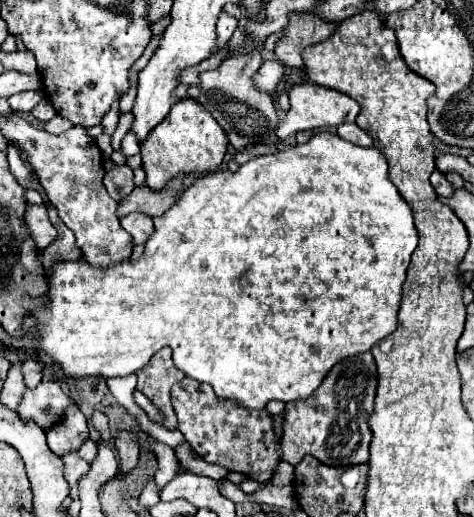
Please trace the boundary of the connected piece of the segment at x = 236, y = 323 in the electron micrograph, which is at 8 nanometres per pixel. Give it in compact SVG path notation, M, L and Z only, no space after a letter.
M318 132L318 134L314 134L306 144L302 144L302 146L292 146L292 148L282 150L282 152L272 154L272 156L258 156L258 158L252 158L252 160L248 160L246 164L242 164L236 172L230 172L230 170L216 170L216 172L210 172L210 174L198 178L188 190L184 190L184 194L178 198L178 202L176 202L168 212L164 212L160 218L154 220L154 228L156 228L156 232L148 238L144 256L142 256L140 260L136 260L136 262L126 260L126 262L122 262L122 264L110 266L108 270L100 270L100 268L96 268L96 266L90 266L90 264L84 262L84 260L76 260L76 262L54 262L54 264L52 264L52 274L46 276L46 288L48 288L46 294L42 294L42 296L38 298L40 304L38 304L32 312L26 312L26 316L24 316L22 328L24 328L26 336L36 338L36 340L38 340L38 350L44 352L48 358L52 358L52 362L54 362L56 366L60 366L68 378L90 378L90 376L118 378L118 376L136 374L140 368L144 368L144 366L150 362L150 358L152 358L152 354L154 354L156 350L160 350L162 346L170 346L172 352L174 352L174 364L176 364L176 368L182 370L186 376L190 376L190 378L194 378L194 380L198 380L198 382L210 384L210 386L214 388L216 396L220 396L220 398L226 398L226 400L232 400L232 402L236 402L236 404L240 404L240 406L244 406L244 408L256 408L256 410L262 410L270 400L280 400L280 402L284 402L284 404L296 402L296 400L306 400L306 398L322 384L324 376L330 372L330 368L332 368L334 364L338 364L340 360L344 360L344 358L348 358L348 356L356 356L356 354L368 352L376 342L384 340L386 336L390 336L390 334L396 330L398 326L397 315L402 298L402 282L404 282L404 278L406 278L406 268L408 268L408 264L410 264L410 254L412 254L412 250L414 250L416 244L418 244L418 232L416 232L416 228L414 228L412 210L410 210L408 202L398 194L396 186L388 180L388 164L386 164L384 154L380 154L380 150L376 150L374 146L370 146L370 148L360 148L360 146L356 146L356 144L352 144L352 142L346 142L346 140L342 140L340 136L330 134L330 132Z

